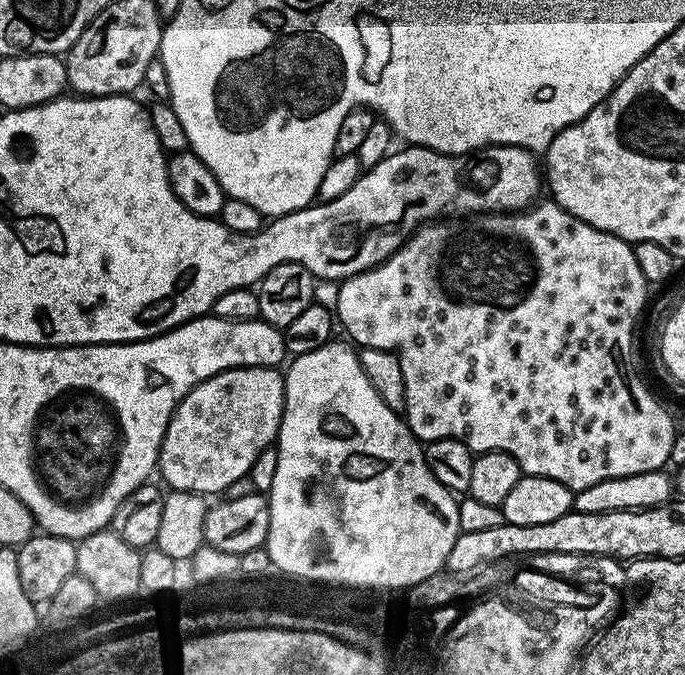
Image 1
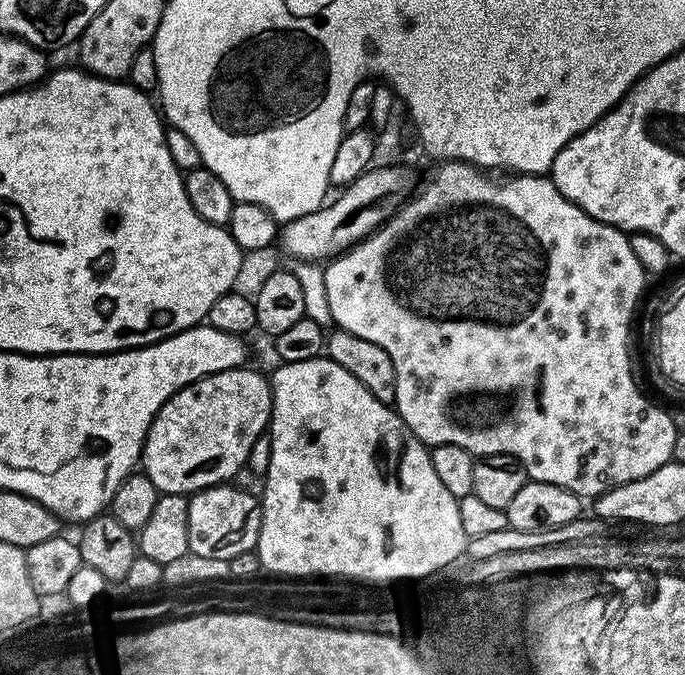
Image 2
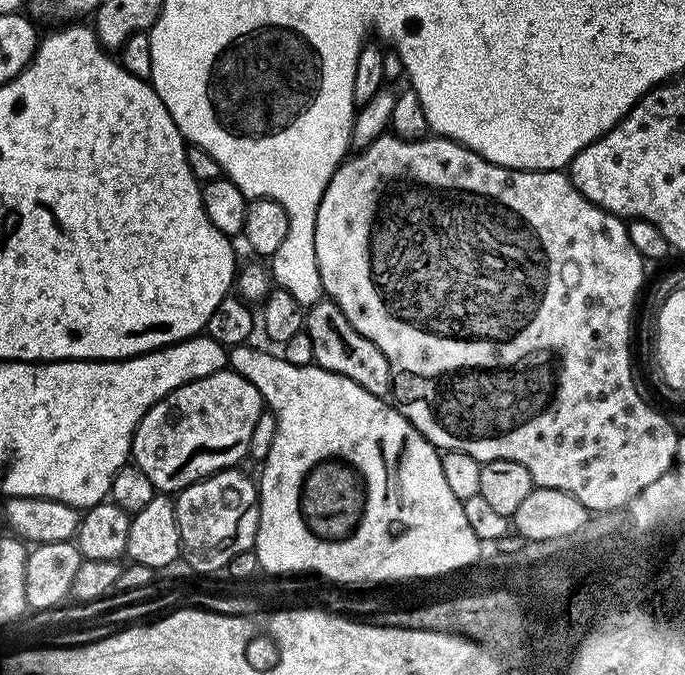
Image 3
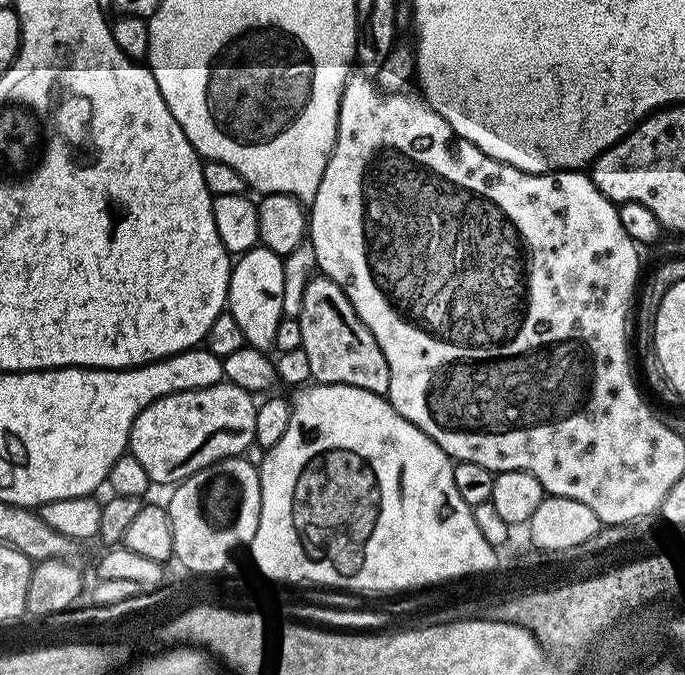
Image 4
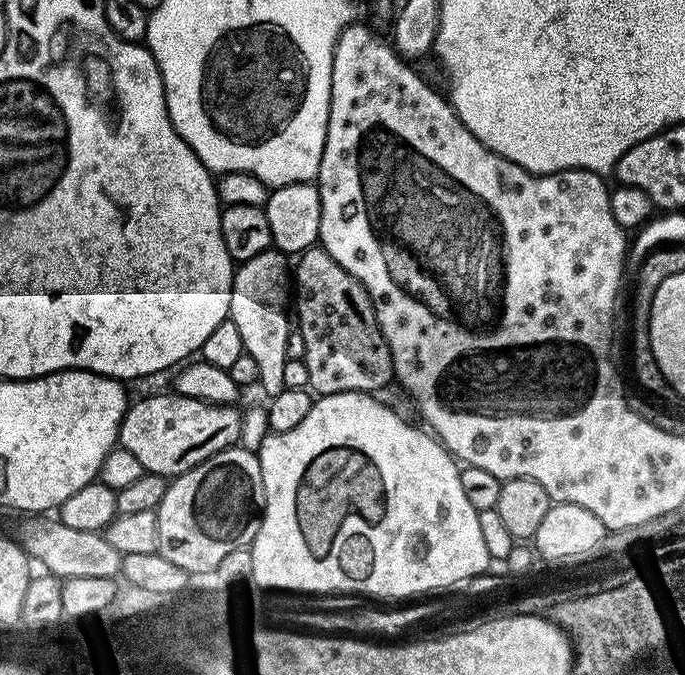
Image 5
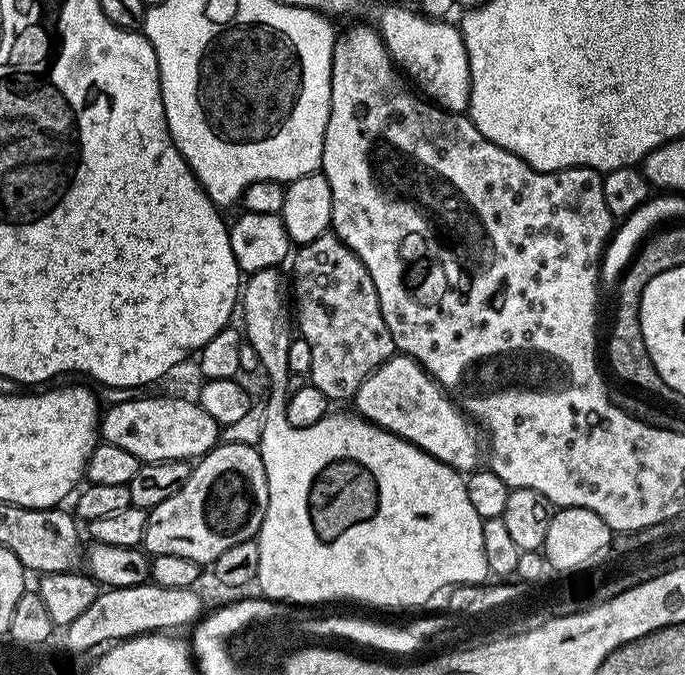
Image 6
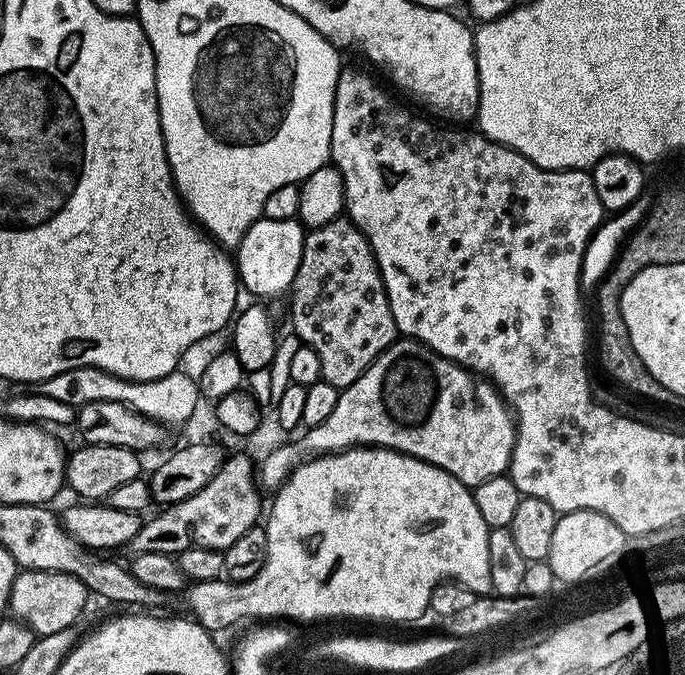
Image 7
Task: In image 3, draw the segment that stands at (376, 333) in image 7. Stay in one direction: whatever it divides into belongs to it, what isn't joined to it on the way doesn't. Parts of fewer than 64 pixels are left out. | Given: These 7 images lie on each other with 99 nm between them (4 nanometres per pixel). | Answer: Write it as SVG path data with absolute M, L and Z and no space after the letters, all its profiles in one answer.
M321 298L306 312L306 331L310 342L314 345L314 362L328 372L342 374L342 378L350 378L350 382L358 382L362 390L370 390L370 394L384 398L392 391L390 366L386 362L386 354L378 350L370 338L362 338L354 326L342 314L338 305L327 298Z

